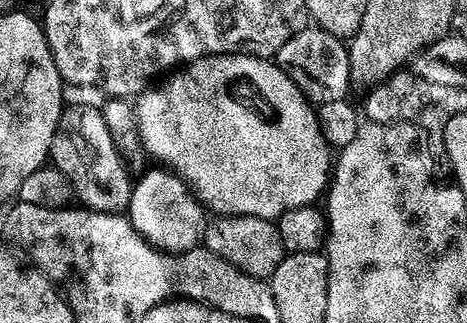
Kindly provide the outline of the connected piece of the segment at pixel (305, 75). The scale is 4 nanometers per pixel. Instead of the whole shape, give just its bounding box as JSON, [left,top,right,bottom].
[276,25,351,104]

